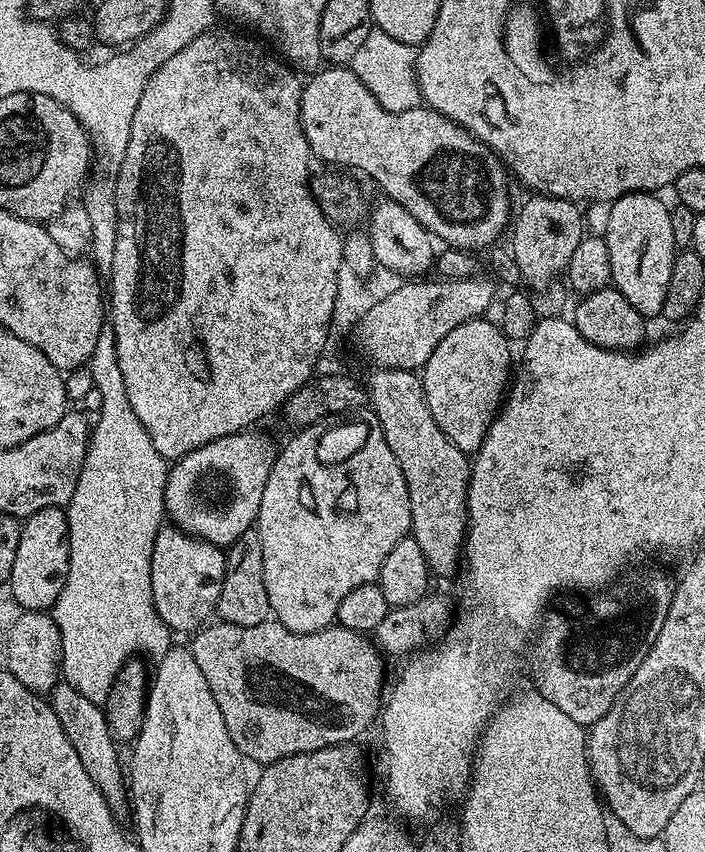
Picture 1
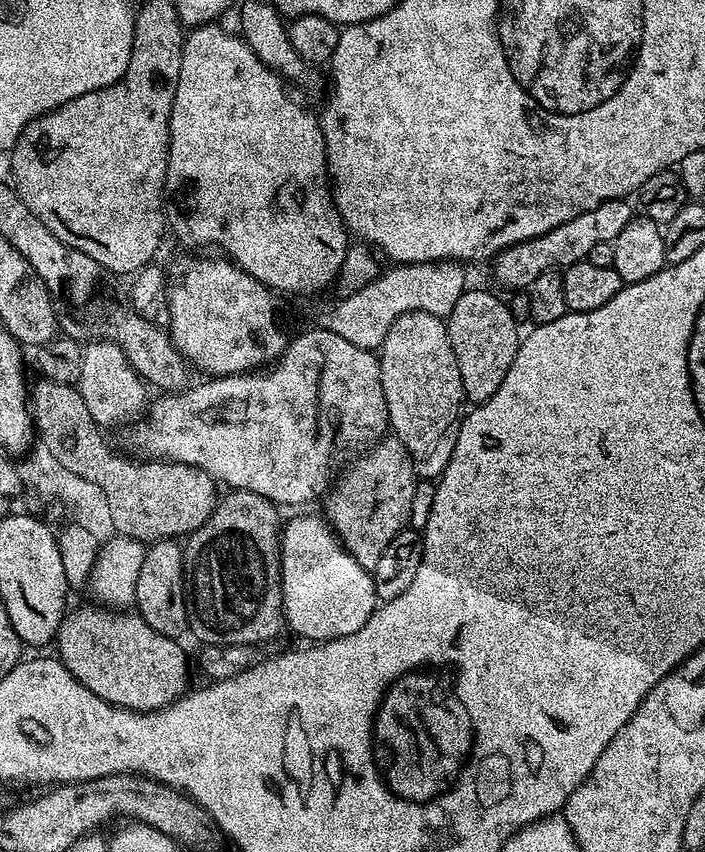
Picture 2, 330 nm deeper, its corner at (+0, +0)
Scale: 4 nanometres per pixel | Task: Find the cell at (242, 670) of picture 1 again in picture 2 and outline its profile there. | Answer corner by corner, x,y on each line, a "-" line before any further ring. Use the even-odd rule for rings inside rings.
103,606
91,607
76,608
73,612
71,609
61,622
54,641
55,655
64,663
66,670
70,670
70,674
74,674
74,678
82,682
82,686
86,686
86,690
98,694
98,698
108,704
130,708
133,712
157,712
189,691
190,656
184,653
179,639
158,634
139,614
129,614
124,610

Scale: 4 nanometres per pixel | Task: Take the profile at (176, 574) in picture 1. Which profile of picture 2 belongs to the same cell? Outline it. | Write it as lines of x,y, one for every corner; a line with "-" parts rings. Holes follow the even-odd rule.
176,540
155,541
145,551
142,570
138,570
135,611
158,634
183,637
188,627
188,601
184,574
184,549

